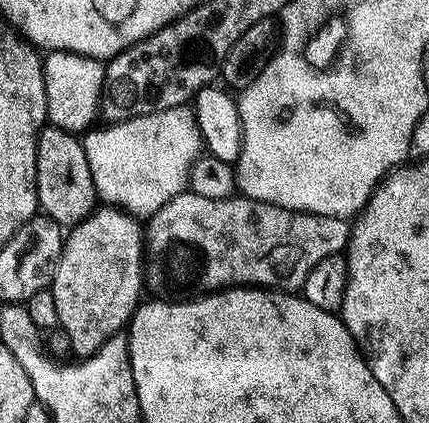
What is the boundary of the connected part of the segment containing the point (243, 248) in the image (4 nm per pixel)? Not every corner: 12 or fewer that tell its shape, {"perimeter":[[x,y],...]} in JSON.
{"perimeter":[[233,195],[170,199],[218,288],[303,290],[343,217]]}

